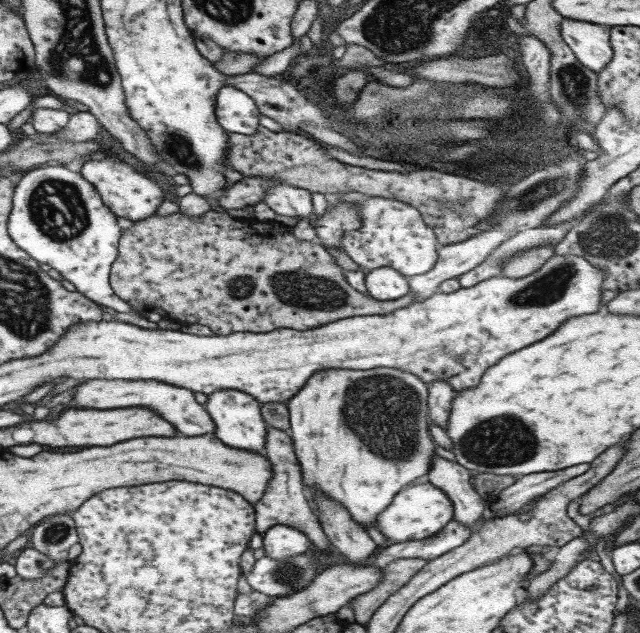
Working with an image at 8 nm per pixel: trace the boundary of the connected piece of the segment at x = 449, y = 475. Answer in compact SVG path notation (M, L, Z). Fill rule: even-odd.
M440 455L432 457L428 481L442 489L454 508L454 517L464 527L476 527L484 515L486 501L472 487L472 471Z

